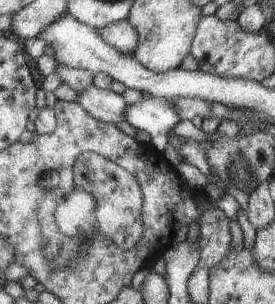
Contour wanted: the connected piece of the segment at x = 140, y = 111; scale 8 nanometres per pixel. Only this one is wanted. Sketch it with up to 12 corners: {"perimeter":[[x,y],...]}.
{"perimeter":[[163,97],[129,105],[124,118],[162,153],[183,119]]}

